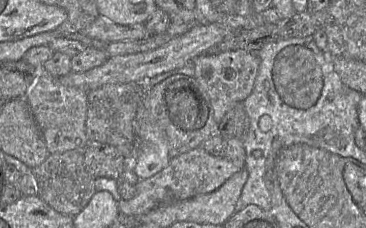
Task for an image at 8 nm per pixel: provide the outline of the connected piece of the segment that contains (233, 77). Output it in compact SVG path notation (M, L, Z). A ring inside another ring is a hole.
M235 50L201 55L194 59L193 64L194 77L208 96L214 119L219 124L232 107L243 102L252 93L259 71L260 59L257 53Z

